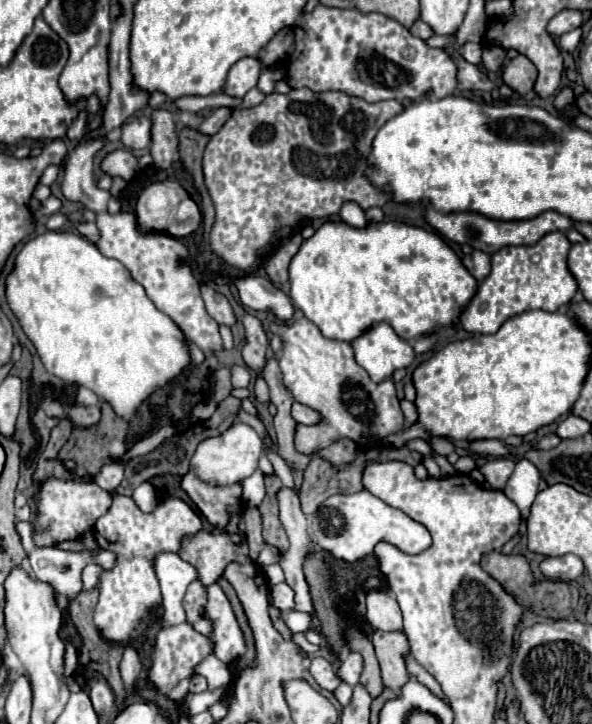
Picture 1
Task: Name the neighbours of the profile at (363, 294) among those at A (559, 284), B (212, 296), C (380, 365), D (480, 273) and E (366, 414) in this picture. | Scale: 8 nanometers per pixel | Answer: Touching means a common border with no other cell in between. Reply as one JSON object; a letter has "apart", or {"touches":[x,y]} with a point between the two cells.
{"A":{"touches":[469,300]},"B":"apart","C":{"touches":[390,326]},"D":{"touches":[469,272]},"E":{"touches":[322,332]}}

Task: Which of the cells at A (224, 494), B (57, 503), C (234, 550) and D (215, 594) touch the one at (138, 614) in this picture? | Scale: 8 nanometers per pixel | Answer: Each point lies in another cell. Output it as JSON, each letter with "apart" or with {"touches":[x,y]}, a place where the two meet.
{"A":{"touches":[199,513]},"B":{"touches":[104,513]},"C":{"touches":[186,535]},"D":"apart"}

